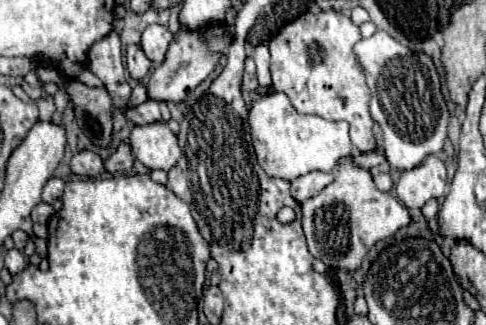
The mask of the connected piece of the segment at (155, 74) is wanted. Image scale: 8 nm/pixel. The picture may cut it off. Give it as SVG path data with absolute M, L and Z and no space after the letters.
M210 25L206 33L186 33L186 29L180 29L170 41L164 63L152 71L148 81L150 99L182 103L186 95L192 93L216 69L224 57L224 51L230 47L230 41L234 41L234 25L230 25L230 29L226 29L226 25Z

